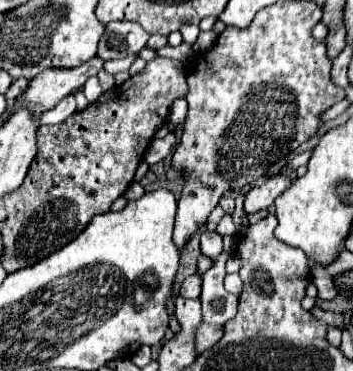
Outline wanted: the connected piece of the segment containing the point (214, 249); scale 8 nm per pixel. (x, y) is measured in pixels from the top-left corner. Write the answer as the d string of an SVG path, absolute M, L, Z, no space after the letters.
M203 231L201 233L201 253L209 259L215 259L223 251L223 237L217 231Z

